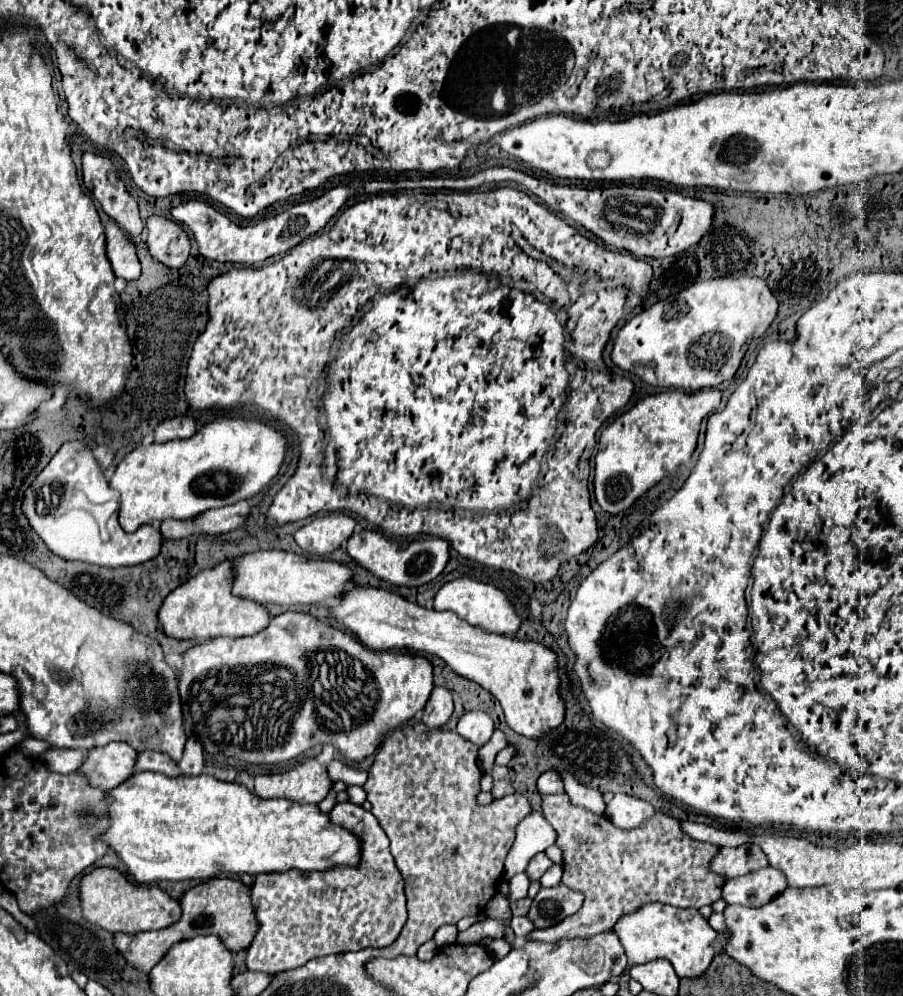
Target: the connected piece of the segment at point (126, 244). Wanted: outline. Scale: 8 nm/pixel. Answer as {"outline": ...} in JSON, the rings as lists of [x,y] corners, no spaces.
{"outline":[[[117,223],[105,225],[107,235],[107,257],[111,261],[115,277],[123,277],[125,281],[135,281],[141,275],[141,265],[137,259],[135,245],[121,231]]]}

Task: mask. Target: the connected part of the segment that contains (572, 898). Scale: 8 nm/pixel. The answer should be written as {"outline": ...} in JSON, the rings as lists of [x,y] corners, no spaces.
{"outline":[[[557,885],[551,889],[541,887],[535,895],[527,917],[533,921],[535,929],[547,929],[563,921],[565,917],[577,913],[583,905],[583,895],[571,891],[565,885]]]}

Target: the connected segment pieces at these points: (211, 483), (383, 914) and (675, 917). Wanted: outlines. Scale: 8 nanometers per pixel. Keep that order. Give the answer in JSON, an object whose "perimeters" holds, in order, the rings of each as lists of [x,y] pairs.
{"perimeters":[[[[221,416],[189,439],[135,447],[115,469],[109,485],[119,491],[119,525],[131,533],[157,519],[191,519],[207,509],[257,495],[279,471],[285,437],[257,419]]],[[[345,801],[345,803],[337,803],[331,809],[329,819],[333,825],[345,827],[359,839],[361,843],[359,865],[335,867],[335,869],[315,871],[315,873],[299,873],[297,869],[291,869],[287,873],[267,873],[267,875],[261,873],[259,877],[255,877],[255,883],[251,887],[251,901],[257,913],[259,929],[255,933],[255,939],[247,947],[245,963],[249,971],[275,975],[287,969],[301,967],[313,957],[325,957],[341,951],[359,951],[363,947],[387,947],[397,939],[401,927],[405,925],[407,901],[403,891],[403,877],[395,867],[393,855],[389,853],[387,833],[383,833],[383,827],[375,819],[375,815],[359,805]]],[[[655,901],[653,905],[641,905],[635,913],[625,913],[619,917],[611,931],[621,939],[625,955],[633,965],[653,959],[667,959],[673,963],[679,977],[699,977],[715,957],[713,945],[717,933],[697,909],[679,909]]]]}

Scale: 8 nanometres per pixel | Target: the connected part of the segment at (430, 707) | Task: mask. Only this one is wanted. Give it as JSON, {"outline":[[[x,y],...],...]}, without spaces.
{"outline":[[[435,687],[423,709],[421,723],[427,727],[427,731],[441,729],[441,725],[445,725],[449,721],[451,713],[453,713],[451,693],[445,687]]]}

